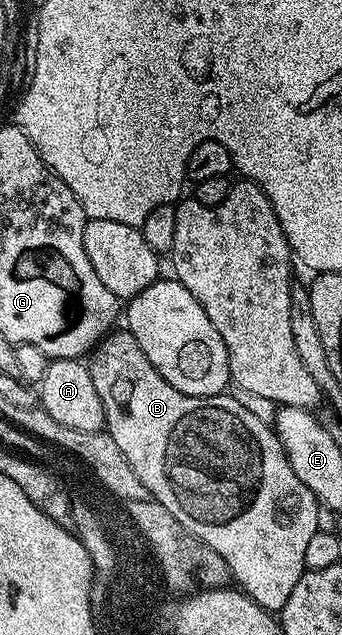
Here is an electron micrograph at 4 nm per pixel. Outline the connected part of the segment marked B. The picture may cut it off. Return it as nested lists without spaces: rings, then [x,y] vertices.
[[[126,330],[108,332],[90,353],[89,367],[93,386],[97,386],[97,394],[103,403],[105,430],[111,435],[113,442],[117,442],[121,454],[125,454],[129,466],[133,466],[133,470],[137,470],[137,478],[141,478],[141,482],[146,486],[148,497],[169,510],[169,513],[185,526],[185,530],[192,532],[201,542],[205,542],[207,546],[211,546],[213,550],[221,554],[221,558],[225,560],[225,565],[230,572],[230,579],[234,583],[240,584],[236,585],[241,589],[243,595],[249,597],[253,603],[261,606],[267,612],[272,614],[282,612],[285,602],[289,602],[289,594],[293,594],[293,586],[297,586],[297,582],[305,571],[305,549],[312,540],[313,534],[320,531],[321,505],[316,500],[313,490],[309,490],[309,486],[305,486],[305,482],[301,482],[301,478],[297,478],[297,474],[293,474],[293,466],[283,452],[283,442],[279,438],[279,433],[268,421],[257,418],[257,414],[245,410],[245,406],[241,406],[241,402],[237,402],[230,394],[190,396],[181,394],[181,390],[169,386],[169,382],[165,382],[165,378],[161,378],[161,374],[155,369],[153,362],[149,362],[149,358],[145,358],[145,350],[141,350],[141,346],[137,346],[137,338],[133,338],[133,334]]]

